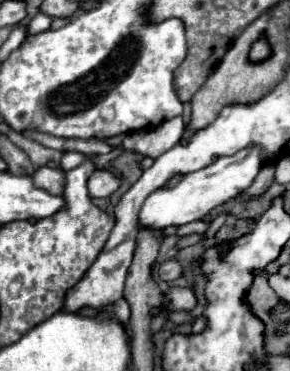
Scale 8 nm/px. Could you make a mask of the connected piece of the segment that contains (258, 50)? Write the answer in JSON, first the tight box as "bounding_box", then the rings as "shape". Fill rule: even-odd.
{"bounding_box":[249,35,271,63],"shape":[[[261,35],[261,37],[251,45],[249,59],[251,59],[251,63],[261,63],[263,59],[269,59],[269,57],[271,57],[271,45],[267,43],[267,37]]]}

